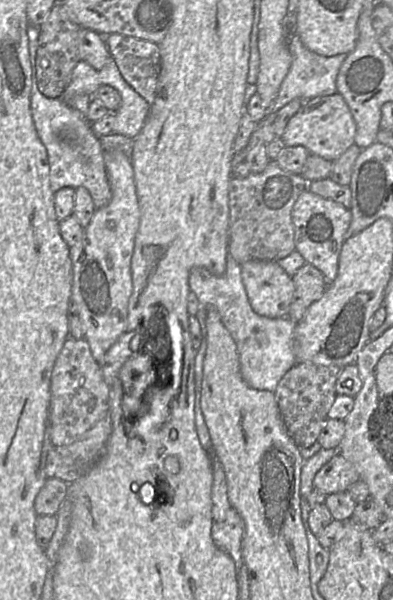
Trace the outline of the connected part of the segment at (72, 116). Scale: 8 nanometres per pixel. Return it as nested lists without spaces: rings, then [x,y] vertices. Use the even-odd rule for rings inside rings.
[[[33,69],[31,85],[31,112],[37,133],[47,150],[52,191],[57,192],[63,187],[76,189],[83,186],[89,191],[96,209],[106,206],[112,198],[112,192],[106,174],[103,151],[118,149],[131,157],[133,139],[115,132],[98,138],[91,128],[91,123],[78,109],[61,98],[49,98],[39,91],[36,71]]]

